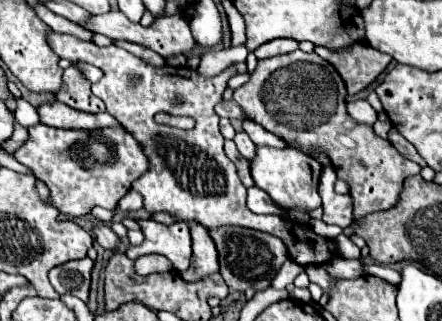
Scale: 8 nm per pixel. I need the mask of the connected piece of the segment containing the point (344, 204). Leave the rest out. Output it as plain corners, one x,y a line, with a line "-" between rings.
326,167
322,171
318,184
318,192
322,199
322,206
324,206
324,223
348,227
354,221
352,199
350,195
338,195
334,191
334,181
336,181
334,169

